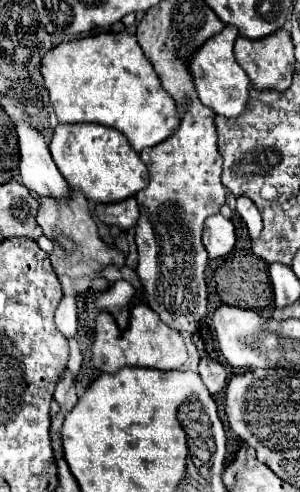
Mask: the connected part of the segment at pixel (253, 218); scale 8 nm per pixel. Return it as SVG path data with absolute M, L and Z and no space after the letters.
M240 195L240 197L238 197L236 211L240 213L242 221L246 223L250 237L258 237L258 235L260 235L260 231L262 231L262 219L260 219L260 213L258 213L256 205L254 205L248 197Z

